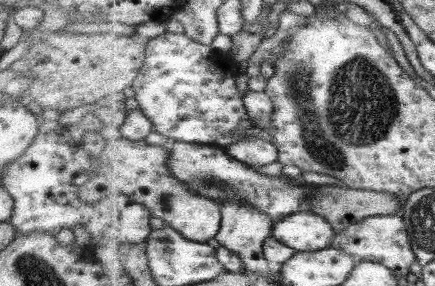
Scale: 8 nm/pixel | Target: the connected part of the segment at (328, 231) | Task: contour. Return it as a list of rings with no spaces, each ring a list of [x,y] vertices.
[[[310,209],[294,212],[275,222],[273,236],[298,252],[320,251],[330,247],[336,230],[328,219]]]

